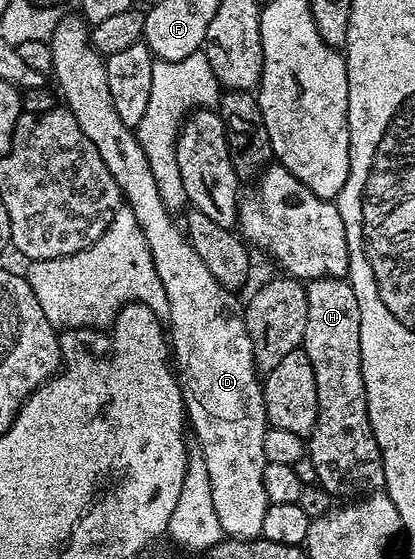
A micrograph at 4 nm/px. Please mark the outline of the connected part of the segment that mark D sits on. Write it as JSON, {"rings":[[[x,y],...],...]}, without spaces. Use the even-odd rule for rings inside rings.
{"rings":[[[64,16],[49,40],[53,51],[53,78],[55,77],[56,83],[59,84],[58,92],[61,94],[62,104],[67,112],[73,115],[73,119],[77,119],[77,127],[85,131],[89,143],[97,147],[97,155],[101,155],[105,167],[109,167],[109,175],[113,175],[126,208],[133,211],[145,235],[155,270],[161,279],[161,287],[165,287],[165,317],[166,320],[171,320],[169,349],[173,354],[173,372],[183,396],[183,408],[190,432],[191,429],[195,432],[195,441],[199,444],[196,445],[198,452],[203,454],[205,468],[209,471],[209,487],[213,491],[213,507],[217,511],[217,519],[228,538],[237,541],[256,540],[263,532],[265,511],[269,504],[267,485],[263,482],[263,476],[266,475],[267,469],[269,470],[265,455],[265,435],[269,426],[263,398],[263,381],[255,367],[253,343],[243,322],[240,302],[231,301],[232,294],[223,289],[210,274],[201,256],[197,255],[185,236],[184,230],[171,222],[172,210],[167,208],[157,191],[157,183],[153,179],[149,161],[145,159],[145,151],[141,151],[141,143],[135,138],[135,129],[125,127],[125,123],[121,123],[117,115],[117,107],[113,107],[113,94],[109,92],[109,75],[104,54],[98,53],[91,45],[88,22],[84,21],[82,16],[74,16]]]}

